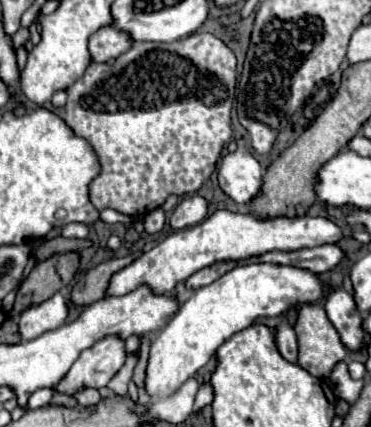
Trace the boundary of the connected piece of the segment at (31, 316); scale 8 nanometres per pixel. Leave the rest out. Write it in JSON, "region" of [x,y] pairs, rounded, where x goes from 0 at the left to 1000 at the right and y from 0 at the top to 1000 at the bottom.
{"region":[[[148,686],[137,700],[116,705],[111,714],[89,714],[51,738],[51,780],[62,799],[94,794],[137,770],[154,770],[175,756],[186,738],[181,700],[164,686]]]}

